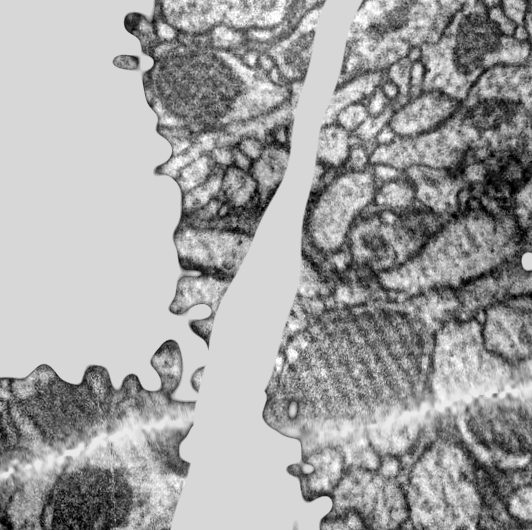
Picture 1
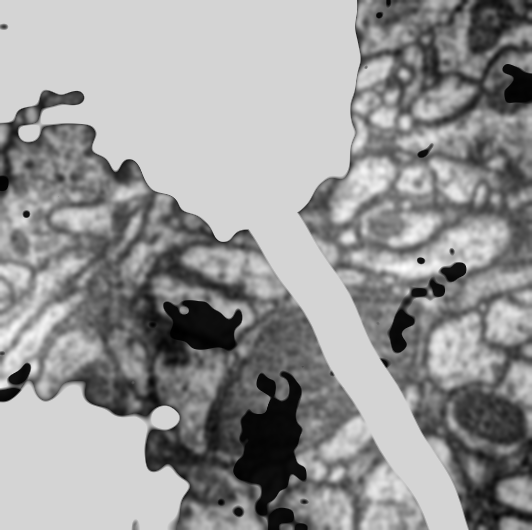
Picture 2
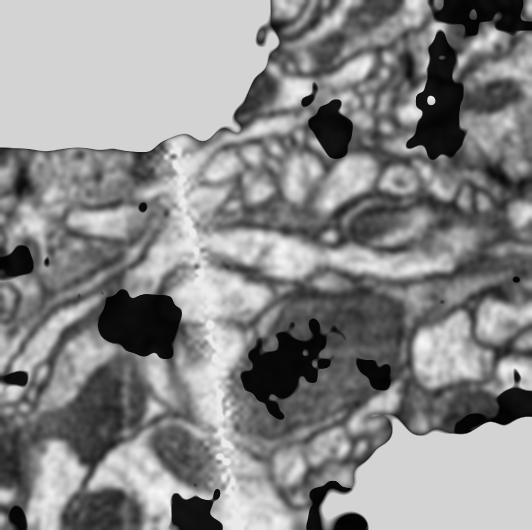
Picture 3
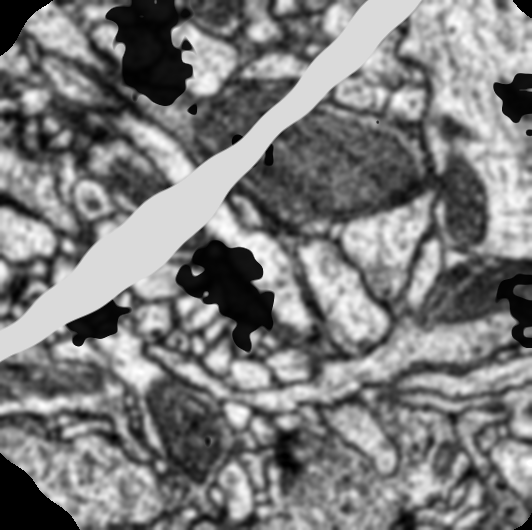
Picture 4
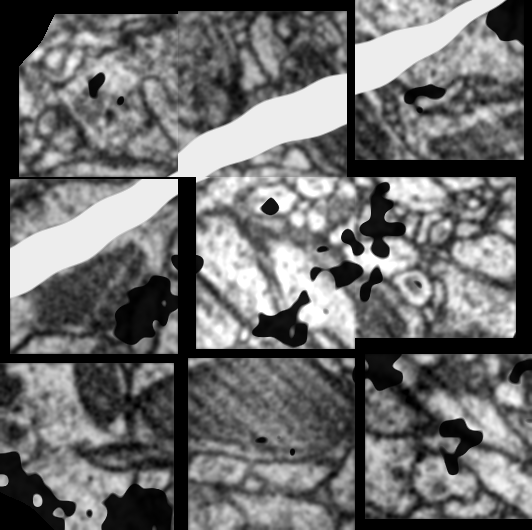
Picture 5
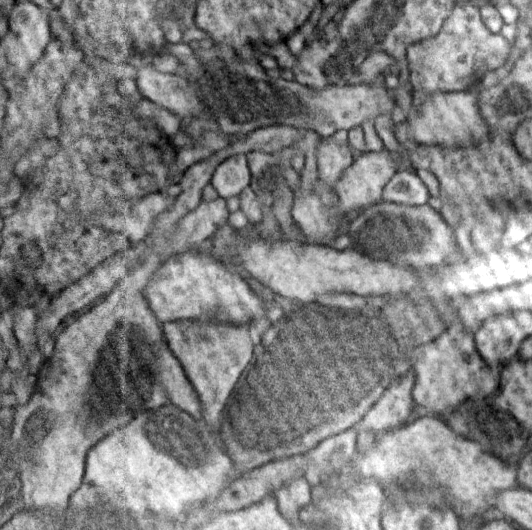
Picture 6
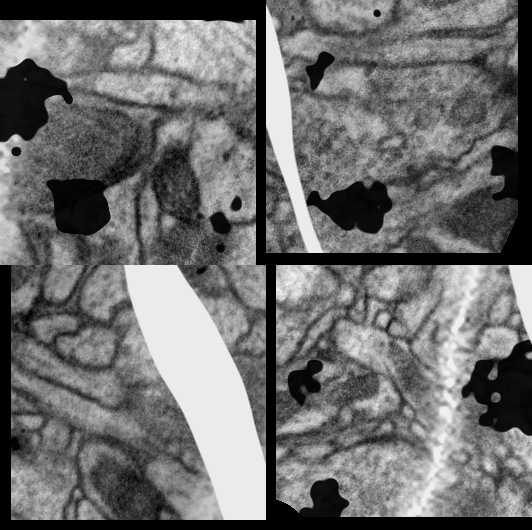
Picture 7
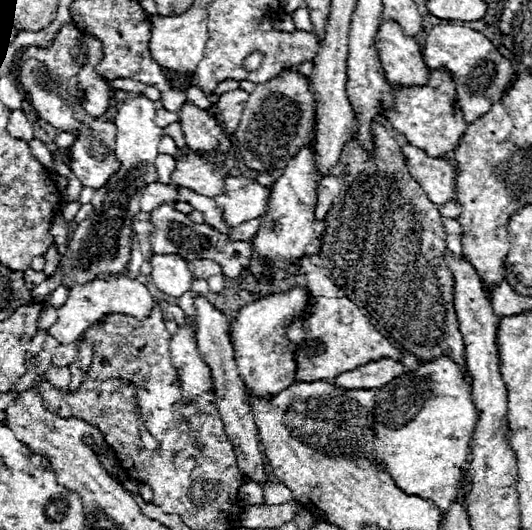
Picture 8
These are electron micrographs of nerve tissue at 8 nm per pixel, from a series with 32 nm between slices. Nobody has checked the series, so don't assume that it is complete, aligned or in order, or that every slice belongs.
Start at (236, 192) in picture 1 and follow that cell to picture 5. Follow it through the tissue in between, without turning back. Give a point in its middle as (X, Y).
(318, 223)

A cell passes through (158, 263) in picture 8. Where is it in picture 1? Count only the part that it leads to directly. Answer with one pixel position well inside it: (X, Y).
(193, 176)

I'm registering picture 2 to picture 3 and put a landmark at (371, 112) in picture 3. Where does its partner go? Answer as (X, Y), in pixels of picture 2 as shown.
(392, 112)

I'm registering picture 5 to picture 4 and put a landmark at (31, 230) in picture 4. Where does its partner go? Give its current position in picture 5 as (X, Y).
(472, 254)

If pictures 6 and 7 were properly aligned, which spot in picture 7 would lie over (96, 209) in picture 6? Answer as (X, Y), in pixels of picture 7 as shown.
(375, 116)

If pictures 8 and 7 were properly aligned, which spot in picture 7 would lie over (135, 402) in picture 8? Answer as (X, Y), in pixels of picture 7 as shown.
(348, 144)

